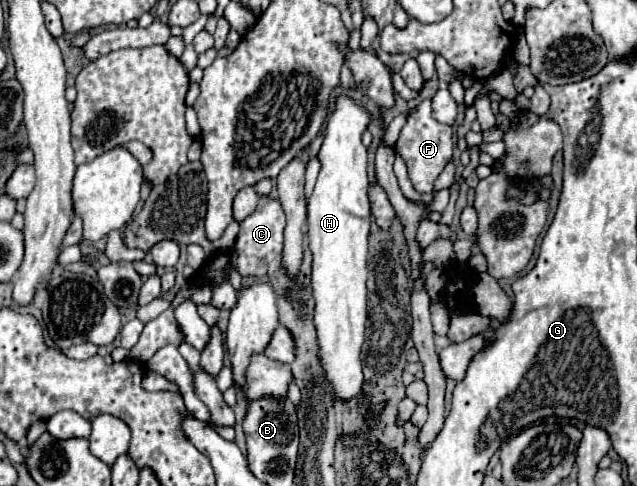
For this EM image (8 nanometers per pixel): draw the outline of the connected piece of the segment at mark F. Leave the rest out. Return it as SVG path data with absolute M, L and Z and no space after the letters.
M423 99L417 105L417 111L407 119L405 127L401 129L401 135L395 143L395 149L399 149L401 157L407 163L409 179L411 179L415 191L417 193L431 193L435 179L441 175L443 167L447 165L447 161L453 155L453 131L449 129L449 125L435 121L435 117L431 113L431 101Z

